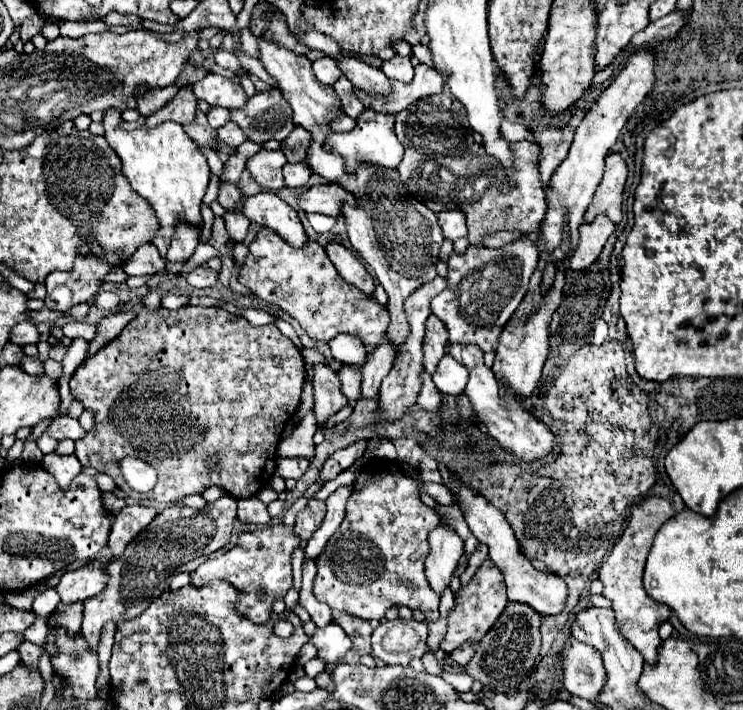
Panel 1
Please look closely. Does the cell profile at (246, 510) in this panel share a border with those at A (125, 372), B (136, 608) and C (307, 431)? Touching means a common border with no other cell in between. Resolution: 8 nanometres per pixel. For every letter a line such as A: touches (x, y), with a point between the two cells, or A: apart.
A: touches (247, 497)
B: touches (236, 508)
C: apart

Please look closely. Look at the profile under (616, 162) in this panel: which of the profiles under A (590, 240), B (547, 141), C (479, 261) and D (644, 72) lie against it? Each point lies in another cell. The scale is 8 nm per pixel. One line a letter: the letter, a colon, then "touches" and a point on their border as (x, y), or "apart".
A: touches (597, 217)
B: apart
C: apart
D: touches (596, 187)

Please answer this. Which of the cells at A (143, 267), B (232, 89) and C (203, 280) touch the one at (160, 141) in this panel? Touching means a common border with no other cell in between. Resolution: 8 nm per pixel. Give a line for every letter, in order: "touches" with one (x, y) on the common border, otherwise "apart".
A: touches (157, 250)
B: apart
C: apart

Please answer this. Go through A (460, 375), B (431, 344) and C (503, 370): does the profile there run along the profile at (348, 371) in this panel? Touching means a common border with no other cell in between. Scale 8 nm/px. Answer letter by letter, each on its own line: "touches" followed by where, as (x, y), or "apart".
A: apart
B: apart
C: apart

